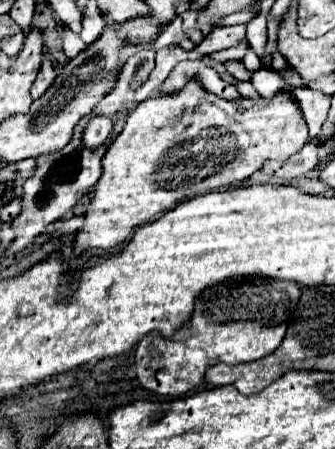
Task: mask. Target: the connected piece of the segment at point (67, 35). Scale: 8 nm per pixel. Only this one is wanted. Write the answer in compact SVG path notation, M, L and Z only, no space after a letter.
M61 26L61 38L63 38L63 52L67 58L75 58L85 48L85 42L79 38L79 34L75 34L67 26Z

